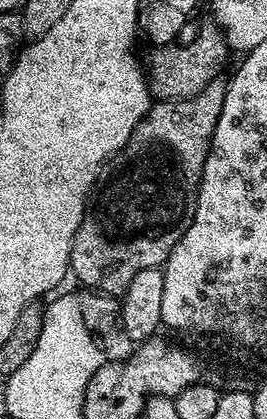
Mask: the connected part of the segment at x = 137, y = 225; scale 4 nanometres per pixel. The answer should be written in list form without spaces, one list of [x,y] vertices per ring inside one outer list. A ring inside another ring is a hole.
[[[219,78],[195,93],[195,97],[154,102],[131,133],[125,148],[102,167],[83,221],[73,238],[69,258],[72,274],[77,274],[78,281],[85,289],[114,297],[124,296],[135,273],[161,267],[168,261],[171,249],[175,249],[193,220],[203,165],[207,161],[209,148],[213,146],[213,134],[219,113],[223,109],[226,86],[226,80]]]

